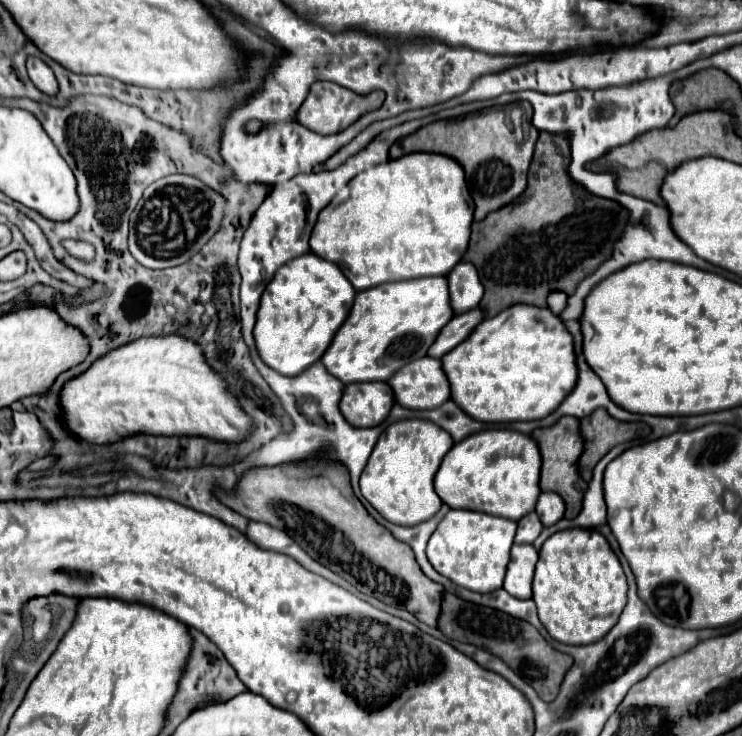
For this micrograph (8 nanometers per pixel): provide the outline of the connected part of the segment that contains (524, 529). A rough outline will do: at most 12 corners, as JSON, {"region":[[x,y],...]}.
{"region":[[537,512],[523,516],[515,544],[533,544],[543,524]]}

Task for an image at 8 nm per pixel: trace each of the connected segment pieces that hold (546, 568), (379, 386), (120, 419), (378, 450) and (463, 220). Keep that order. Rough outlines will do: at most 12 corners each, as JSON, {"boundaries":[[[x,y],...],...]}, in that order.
{"boundaries":[[[595,530],[539,550],[533,600],[549,636],[599,642],[627,604]],[[387,382],[347,384],[341,414],[379,426],[395,396]],[[139,338],[63,386],[69,432],[239,442],[201,348]],[[431,420],[389,424],[361,474],[393,524],[441,508],[433,476],[451,446]],[[451,156],[361,172],[311,250],[359,290],[447,276],[473,200]]]}

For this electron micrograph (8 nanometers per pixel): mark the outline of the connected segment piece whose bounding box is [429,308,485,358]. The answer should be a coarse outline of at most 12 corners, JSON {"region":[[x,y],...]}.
{"region":[[483,308],[457,314],[429,356],[443,358],[485,320]]}

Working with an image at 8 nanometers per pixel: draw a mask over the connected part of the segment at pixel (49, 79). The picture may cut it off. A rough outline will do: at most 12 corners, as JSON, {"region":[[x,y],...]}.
{"region":[[29,56],[31,82],[41,92],[57,92],[55,74],[41,58]]}

